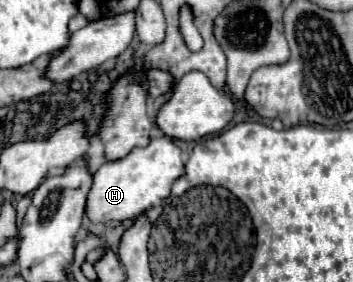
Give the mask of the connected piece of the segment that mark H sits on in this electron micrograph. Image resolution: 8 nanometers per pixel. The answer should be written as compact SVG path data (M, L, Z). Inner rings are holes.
M156 137L146 147L132 149L126 157L118 161L108 161L94 173L94 183L86 203L88 219L92 223L106 223L110 219L136 219L150 207L160 205L168 197L172 183L184 173L186 171L182 151L174 145L170 137Z

